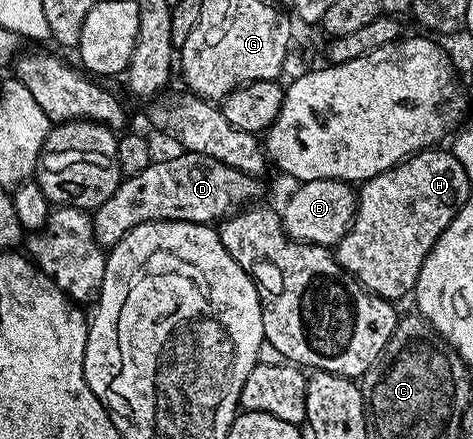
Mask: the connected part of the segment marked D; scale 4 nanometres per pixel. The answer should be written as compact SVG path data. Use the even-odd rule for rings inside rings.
M183 151L172 159L152 161L141 173L126 176L119 188L101 206L94 208L91 224L100 247L110 249L137 225L152 221L218 224L228 215L248 206L263 187L258 178L233 169L217 157Z

